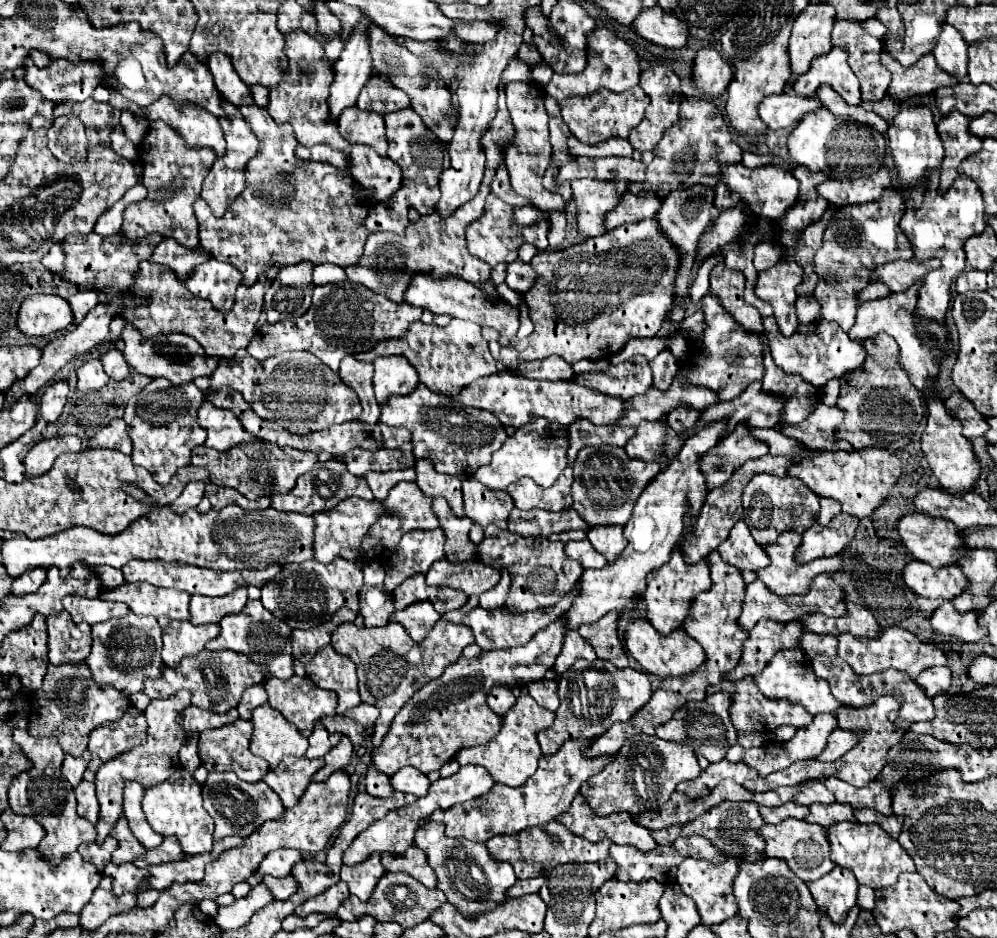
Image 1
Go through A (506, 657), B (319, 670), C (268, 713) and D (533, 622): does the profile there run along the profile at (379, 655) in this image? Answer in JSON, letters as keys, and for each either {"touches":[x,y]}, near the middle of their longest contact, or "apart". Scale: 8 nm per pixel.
{"A":{"touches":[411,696]},"B":{"touches":[353,664]},"C":"apart","D":{"touches":[471,630]}}

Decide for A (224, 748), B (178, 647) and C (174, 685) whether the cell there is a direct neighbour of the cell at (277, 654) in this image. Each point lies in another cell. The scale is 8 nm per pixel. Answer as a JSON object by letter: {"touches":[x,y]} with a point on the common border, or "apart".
{"A":"apart","B":{"touches":[215,637]},"C":{"touches":[241,654]}}

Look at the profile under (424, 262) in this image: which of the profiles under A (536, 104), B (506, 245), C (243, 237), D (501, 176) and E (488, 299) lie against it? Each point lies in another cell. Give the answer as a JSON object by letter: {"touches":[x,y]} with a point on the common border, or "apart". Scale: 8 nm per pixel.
{"A":{"touches":[508,113]},"B":{"touches":[466,240]},"C":{"touches":[362,253]},"D":{"touches":[492,177]},"E":{"touches":[434,277]}}

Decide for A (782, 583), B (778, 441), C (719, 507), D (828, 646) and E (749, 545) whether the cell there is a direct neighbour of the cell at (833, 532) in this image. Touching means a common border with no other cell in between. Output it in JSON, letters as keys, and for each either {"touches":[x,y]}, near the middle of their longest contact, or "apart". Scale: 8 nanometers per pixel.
{"A":{"touches":[812,560]},"B":{"touches":[850,514]},"C":"apart","D":"apart","E":"apart"}

